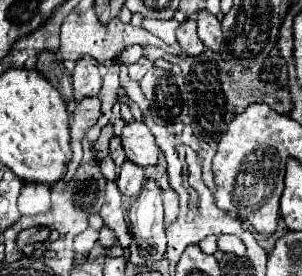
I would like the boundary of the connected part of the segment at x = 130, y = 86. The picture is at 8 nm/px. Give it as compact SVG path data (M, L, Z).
M119 64L119 80L121 80L121 86L125 88L127 96L139 106L139 110L141 110L141 112L147 112L147 110L149 110L149 104L147 104L147 98L143 96L141 88L139 88L139 82L135 82L135 80L129 78L127 66L123 66L123 64Z

